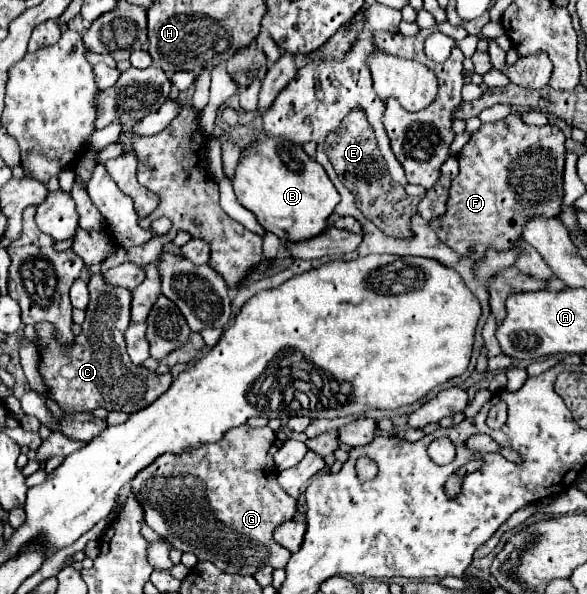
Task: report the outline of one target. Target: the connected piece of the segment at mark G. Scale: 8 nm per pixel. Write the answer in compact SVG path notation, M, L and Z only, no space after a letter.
M242 425L238 429L228 431L226 437L218 443L200 445L198 449L192 449L190 453L182 455L160 455L152 465L148 465L148 469L142 469L132 481L132 491L144 509L144 521L172 547L180 549L182 553L192 551L198 559L212 561L218 569L226 573L254 575L264 565L284 569L290 559L290 553L274 541L272 531L282 521L294 517L296 499L288 497L276 481L278 469L268 453L274 441L276 435L270 427Z

